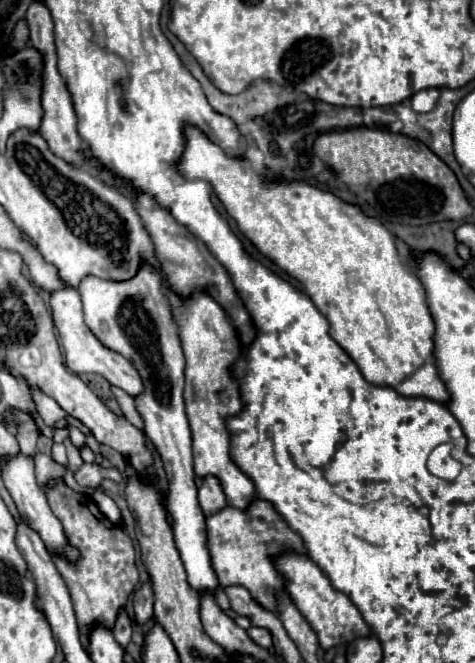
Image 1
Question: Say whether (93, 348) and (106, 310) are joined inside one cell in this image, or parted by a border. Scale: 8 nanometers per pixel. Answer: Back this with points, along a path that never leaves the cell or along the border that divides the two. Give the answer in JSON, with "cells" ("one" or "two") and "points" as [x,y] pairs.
{"cells":"two","points":[[79,291],[86,326],[90,328],[92,334],[106,348],[118,352],[118,354],[127,358],[140,377]]}

